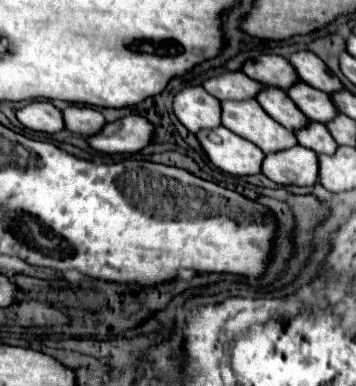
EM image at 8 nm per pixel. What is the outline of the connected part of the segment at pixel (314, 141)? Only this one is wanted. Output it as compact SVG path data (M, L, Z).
M308 121L304 127L294 131L300 145L316 151L316 153L332 153L336 151L336 141L328 135L328 129L322 123Z

